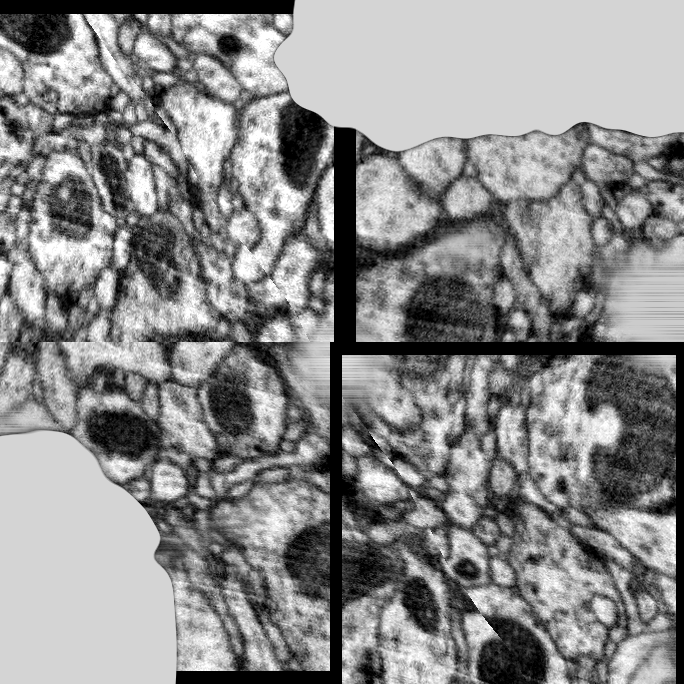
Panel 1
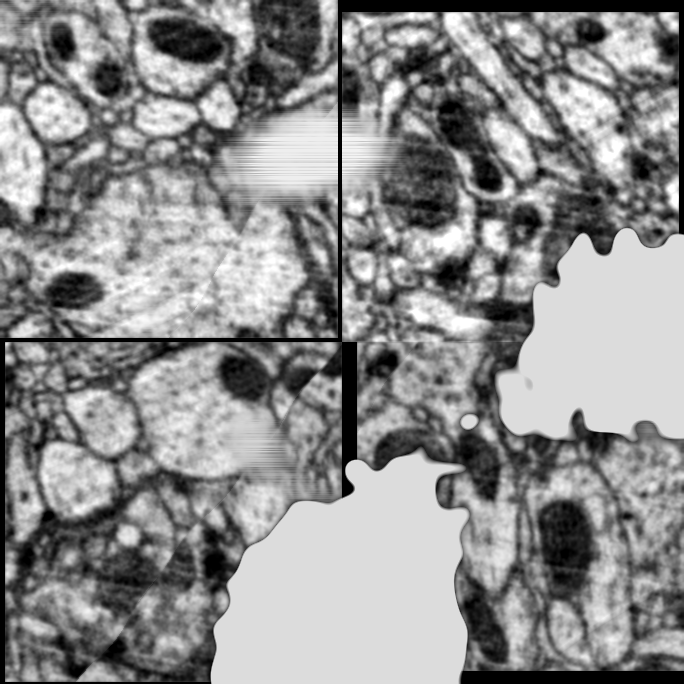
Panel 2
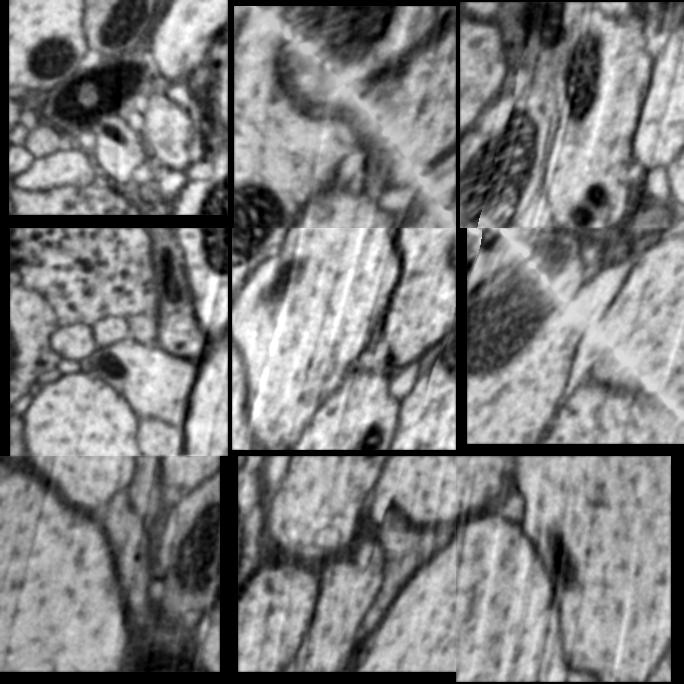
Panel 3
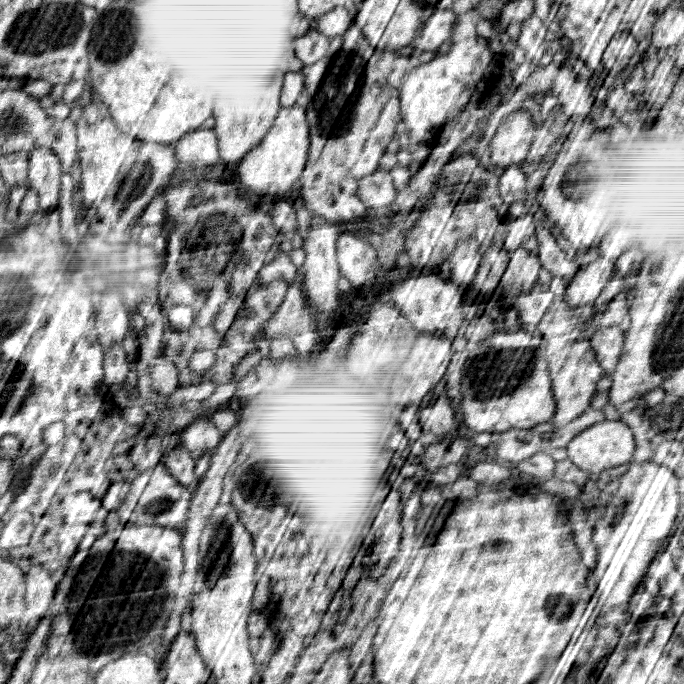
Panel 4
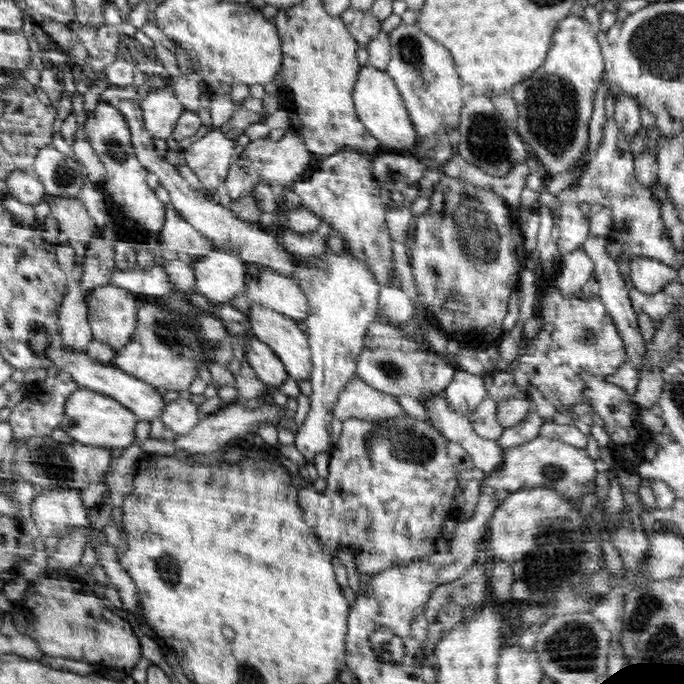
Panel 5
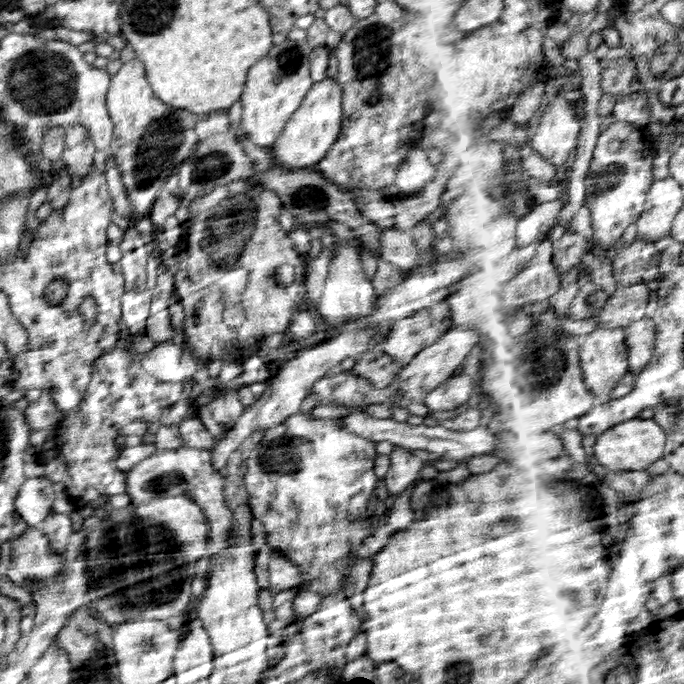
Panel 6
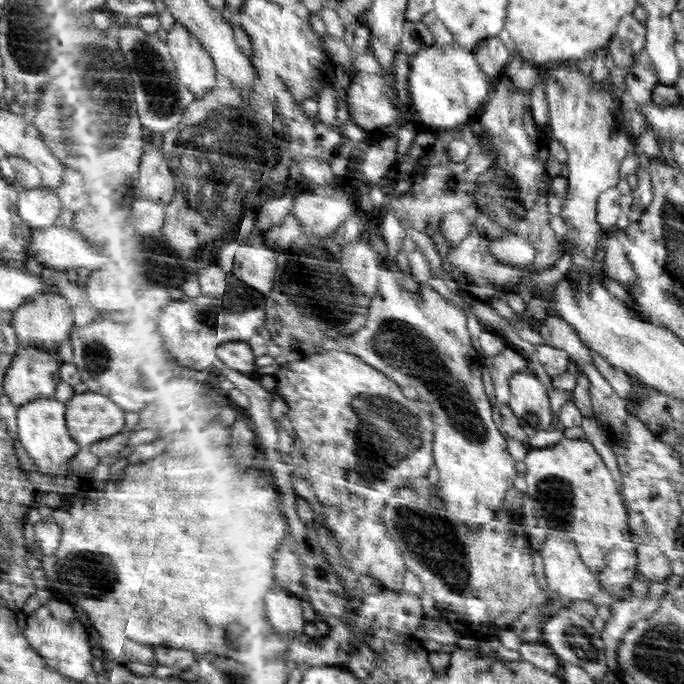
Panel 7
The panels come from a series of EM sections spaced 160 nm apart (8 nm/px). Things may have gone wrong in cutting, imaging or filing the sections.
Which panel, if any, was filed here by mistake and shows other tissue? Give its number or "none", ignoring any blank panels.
3

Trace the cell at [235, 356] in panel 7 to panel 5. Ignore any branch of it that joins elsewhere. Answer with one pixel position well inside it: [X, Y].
[263, 359]

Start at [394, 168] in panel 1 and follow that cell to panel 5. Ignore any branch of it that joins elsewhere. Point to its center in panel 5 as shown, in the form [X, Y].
[381, 107]

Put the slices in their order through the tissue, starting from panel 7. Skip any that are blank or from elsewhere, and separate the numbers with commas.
7, 2, 1, 4, 6, 5

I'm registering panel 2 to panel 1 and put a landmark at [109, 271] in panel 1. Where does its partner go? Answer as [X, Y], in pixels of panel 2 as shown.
[489, 248]

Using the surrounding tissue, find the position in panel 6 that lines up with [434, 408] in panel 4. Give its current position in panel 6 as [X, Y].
[454, 389]

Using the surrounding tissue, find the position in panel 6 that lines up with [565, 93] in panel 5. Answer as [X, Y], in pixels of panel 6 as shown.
[142, 125]

